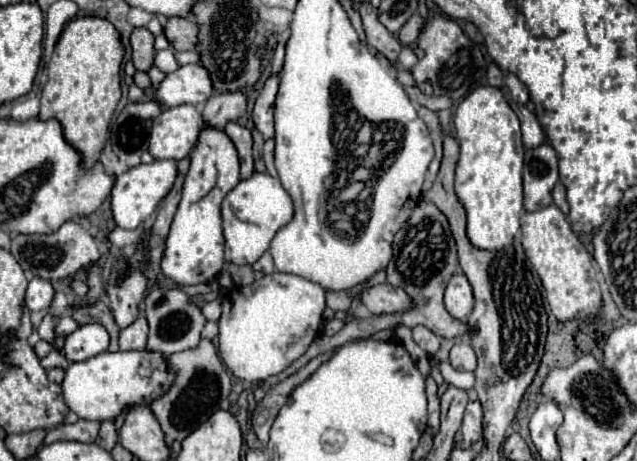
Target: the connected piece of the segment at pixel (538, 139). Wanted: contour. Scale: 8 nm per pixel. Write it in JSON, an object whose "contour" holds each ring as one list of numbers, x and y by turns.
{"contour":[[510,100,510,104,512,104,514,112,516,112,518,118,520,118,524,146,526,146,526,148,536,148,536,146,544,144,544,142,546,142,546,134,544,134,542,126,540,126,536,114,530,112,524,104,516,104,516,102,512,102,512,100]]}

